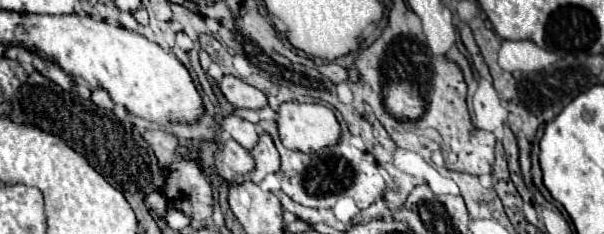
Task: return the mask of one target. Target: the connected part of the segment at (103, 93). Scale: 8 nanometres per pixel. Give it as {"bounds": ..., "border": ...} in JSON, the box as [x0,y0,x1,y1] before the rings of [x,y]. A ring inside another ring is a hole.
{"bounds":[90,89,114,109],"border":[[[92,89],[92,97],[90,97],[98,107],[104,107],[104,109],[112,109],[114,107],[114,103],[112,103],[112,99],[110,99],[110,95],[108,95],[108,91],[106,89]]]}

